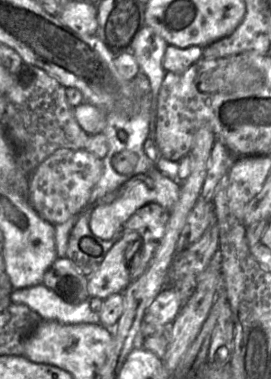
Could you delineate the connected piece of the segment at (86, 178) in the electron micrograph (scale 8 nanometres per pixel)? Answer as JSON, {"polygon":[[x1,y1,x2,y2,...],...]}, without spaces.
{"polygon":[[59,149,39,164,30,176,27,199,37,214,44,220,54,226,64,223,88,205,91,192,100,179,102,170,102,159,96,157,91,152,86,150]]}

